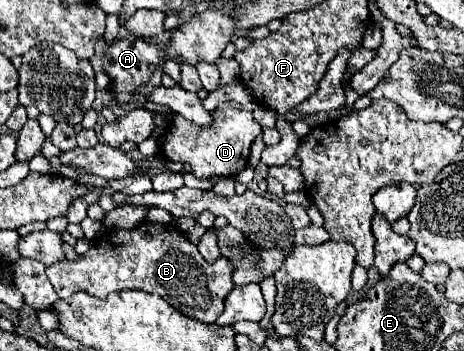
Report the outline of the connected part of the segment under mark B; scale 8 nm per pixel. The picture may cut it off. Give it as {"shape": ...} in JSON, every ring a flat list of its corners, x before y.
{"shape":[[140,222,132,230,106,232,94,242,86,256,78,258,78,262,68,262,64,258,62,262,48,266,46,274,62,300,68,300,74,292,106,298,110,292,118,290,142,290,164,298,182,314,204,324,216,322,224,310,224,298,234,288,232,266,226,258,208,264,198,248,188,242,184,232,166,230,166,226,158,222]]}

